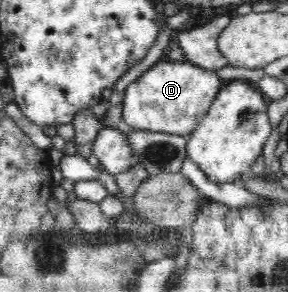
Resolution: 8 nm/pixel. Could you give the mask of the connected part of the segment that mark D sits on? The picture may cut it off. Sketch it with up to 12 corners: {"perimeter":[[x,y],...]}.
{"perimeter":[[157,62],[127,87],[122,123],[189,135],[226,83]]}

